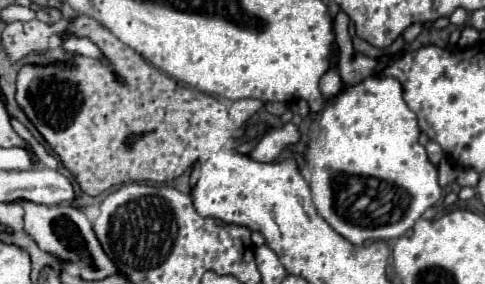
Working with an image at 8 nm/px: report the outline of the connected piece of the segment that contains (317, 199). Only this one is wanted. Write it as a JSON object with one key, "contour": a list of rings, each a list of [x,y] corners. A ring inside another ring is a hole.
{"contour":[[[370,76],[358,86],[344,90],[330,106],[320,114],[320,132],[312,138],[306,152],[306,168],[310,172],[310,188],[318,214],[348,242],[354,246],[366,240],[390,240],[400,238],[426,208],[434,206],[442,196],[438,186],[438,172],[428,162],[424,146],[420,146],[416,114],[406,106],[402,98],[402,86],[396,78]]]}

